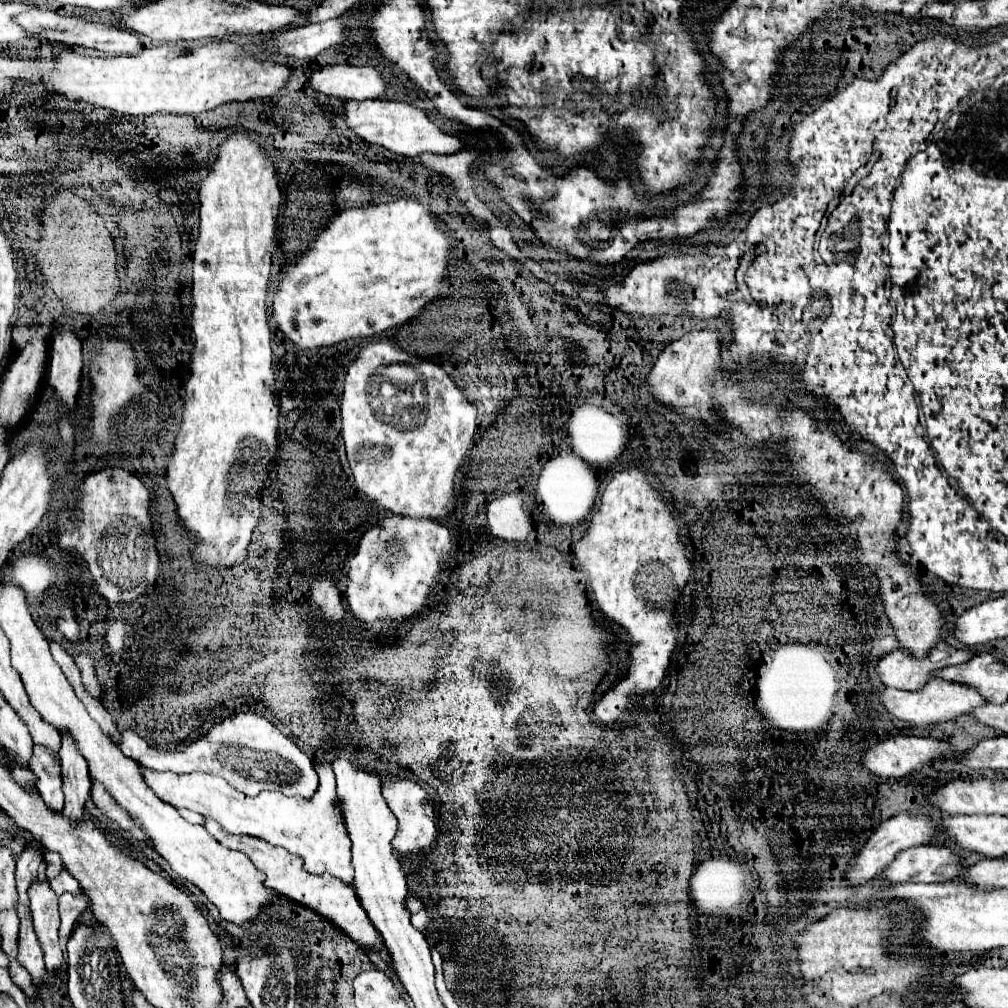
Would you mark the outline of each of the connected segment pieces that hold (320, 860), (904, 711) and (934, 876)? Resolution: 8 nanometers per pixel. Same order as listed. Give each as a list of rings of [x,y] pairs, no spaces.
[[[319,763],[319,789],[313,797],[287,797],[277,791],[263,791],[257,797],[249,797],[237,789],[233,789],[225,779],[207,775],[207,773],[159,773],[141,765],[141,775],[147,787],[167,805],[177,809],[191,809],[217,821],[227,833],[233,835],[249,835],[257,839],[265,839],[271,845],[283,847],[293,855],[303,857],[305,869],[311,873],[331,873],[339,877],[343,883],[353,881],[353,865],[349,859],[351,841],[347,837],[345,825],[341,821],[339,809],[335,805],[335,775],[329,763]]]
[[[931,679],[919,691],[913,691],[913,693],[885,687],[881,693],[881,703],[893,717],[897,717],[901,721],[909,721],[915,725],[931,725],[931,723],[941,723],[941,721],[949,721],[959,715],[965,715],[971,709],[985,705],[987,701],[983,701],[983,697],[979,697],[979,693],[967,689],[965,685],[951,685],[947,681]]]
[[[917,845],[897,853],[895,859],[881,871],[879,879],[889,883],[945,883],[961,869],[959,857],[937,845]]]

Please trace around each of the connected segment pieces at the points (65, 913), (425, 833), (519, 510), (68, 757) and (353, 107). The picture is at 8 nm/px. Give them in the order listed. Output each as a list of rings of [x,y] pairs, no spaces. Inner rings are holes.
[[[81,891],[79,897],[71,895],[71,893],[65,893],[59,897],[59,915],[61,915],[61,927],[59,927],[59,933],[61,933],[61,943],[65,945],[67,939],[69,939],[69,933],[71,933],[71,927],[79,921],[79,917],[83,915],[83,911],[87,909],[87,895]]]
[[[389,775],[383,777],[381,791],[383,791],[383,797],[385,797],[389,809],[393,811],[393,815],[399,821],[399,833],[395,835],[393,849],[401,851],[401,853],[413,853],[413,851],[427,849],[431,845],[431,841],[435,839],[435,835],[437,835],[433,803],[431,803],[431,797],[427,795],[427,791],[419,783],[403,781],[399,777],[389,777]]]
[[[519,493],[503,495],[487,505],[487,521],[491,535],[501,537],[505,541],[525,543],[535,539],[535,529],[529,513],[523,509],[523,501]]]
[[[63,731],[63,745],[61,745],[61,769],[63,775],[67,775],[67,781],[63,781],[65,791],[65,813],[71,819],[71,823],[83,821],[85,801],[89,797],[89,769],[85,757],[79,753],[73,737]]]
[[[347,99],[343,103],[345,109],[345,123],[353,129],[353,133],[363,139],[365,143],[381,145],[383,149],[397,153],[397,155],[419,155],[423,151],[433,151],[433,153],[455,153],[463,149],[463,143],[453,137],[441,133],[429,119],[427,115],[407,103],[397,103],[397,101],[355,101]]]

